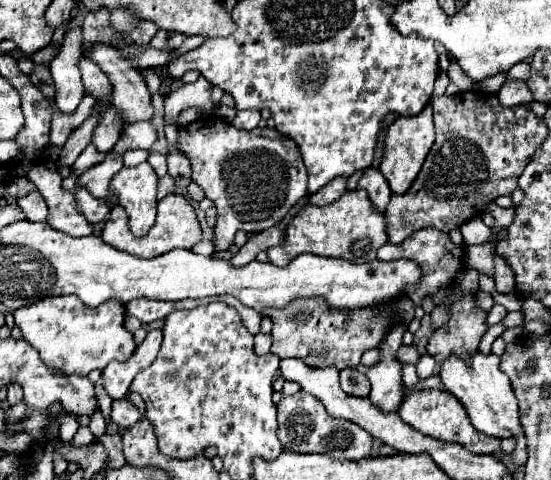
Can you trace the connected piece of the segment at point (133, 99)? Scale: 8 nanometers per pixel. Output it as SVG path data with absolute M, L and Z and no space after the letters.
M97 45L91 53L91 61L95 61L113 83L113 105L121 109L127 123L151 121L153 105L151 95L147 91L145 79L139 69L135 69L127 59L123 59L117 49L107 45Z

